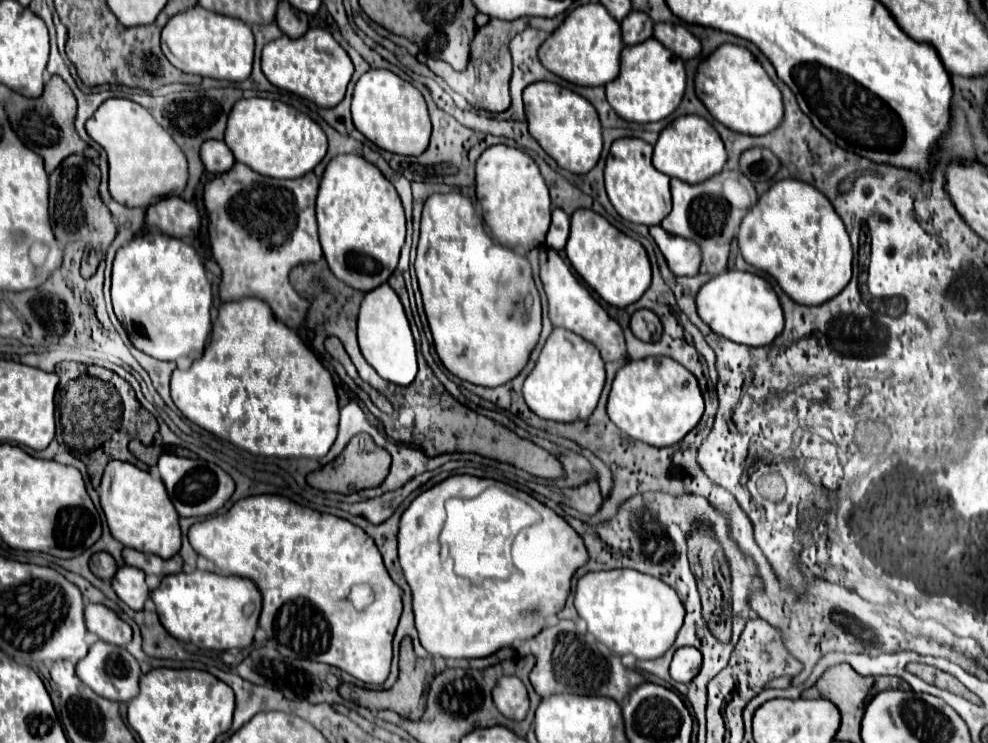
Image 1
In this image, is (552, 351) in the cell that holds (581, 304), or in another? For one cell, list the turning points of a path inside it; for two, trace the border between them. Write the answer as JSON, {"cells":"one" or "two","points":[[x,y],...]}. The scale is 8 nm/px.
{"cells":"two","points":[[554,328],[564,328],[579,335],[600,352],[605,362]]}

